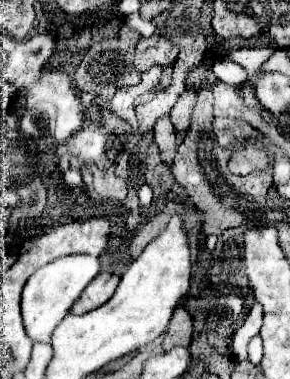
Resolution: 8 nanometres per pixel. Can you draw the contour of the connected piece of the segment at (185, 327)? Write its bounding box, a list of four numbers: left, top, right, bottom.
[164,305,192,351]

